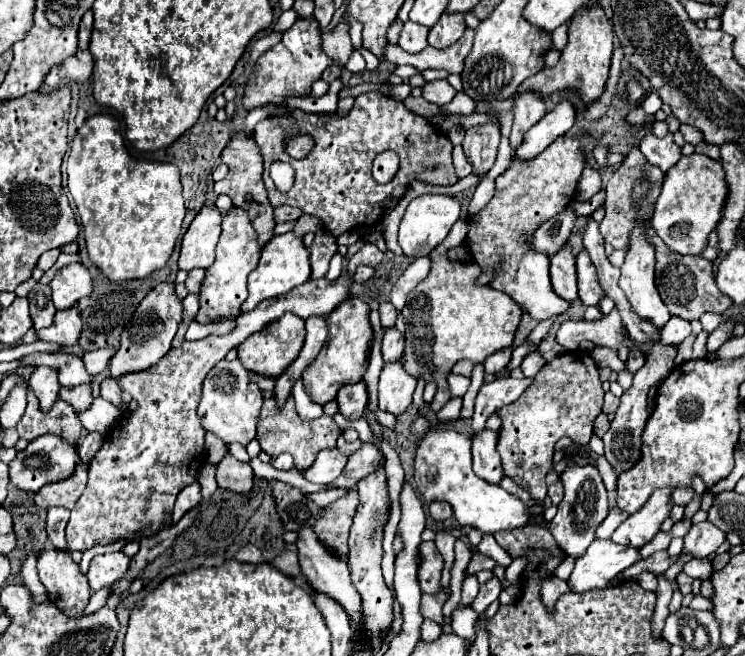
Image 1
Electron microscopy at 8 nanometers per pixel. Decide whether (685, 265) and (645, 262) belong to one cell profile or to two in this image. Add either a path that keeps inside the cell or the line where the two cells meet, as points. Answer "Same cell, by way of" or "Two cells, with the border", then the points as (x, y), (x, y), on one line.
Two cells, with the border (651, 238), (656, 256), (655, 286), (659, 290), (661, 300), (665, 302), (665, 306), (667, 306), (672, 315)

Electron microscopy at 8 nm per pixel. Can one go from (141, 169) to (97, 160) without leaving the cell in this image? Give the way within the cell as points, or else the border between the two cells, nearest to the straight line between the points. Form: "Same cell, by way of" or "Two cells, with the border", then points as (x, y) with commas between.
Same cell, by way of (119, 165)

